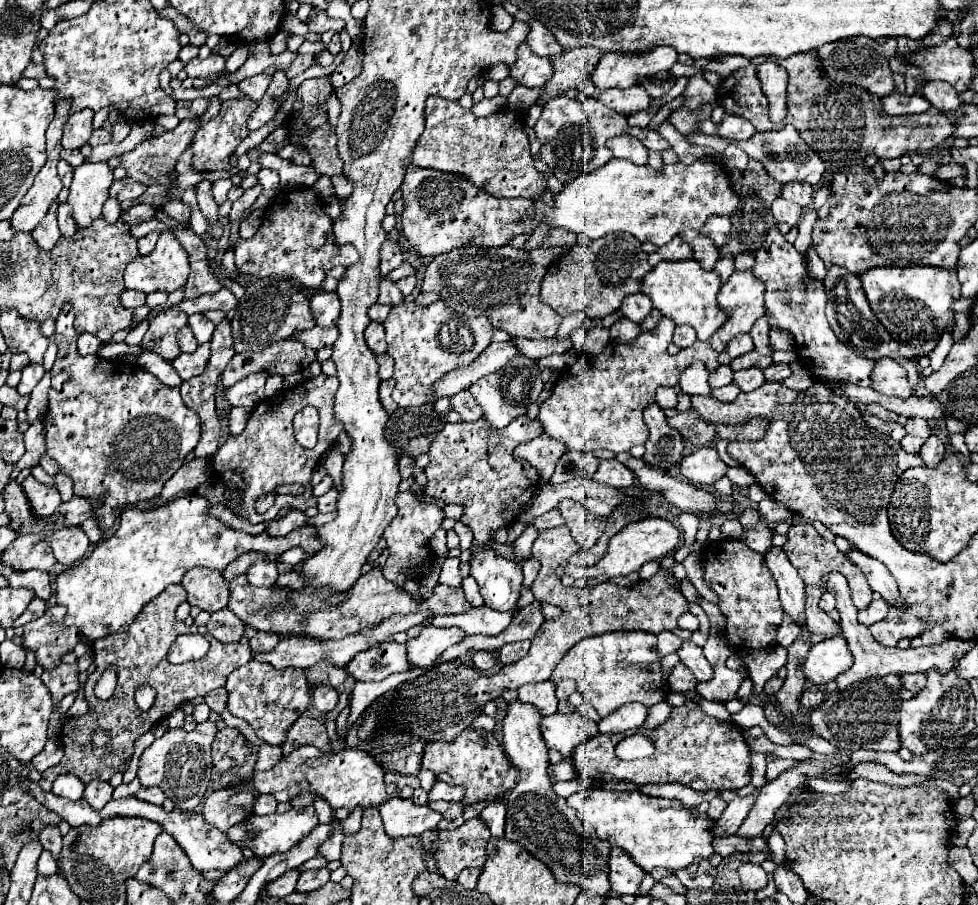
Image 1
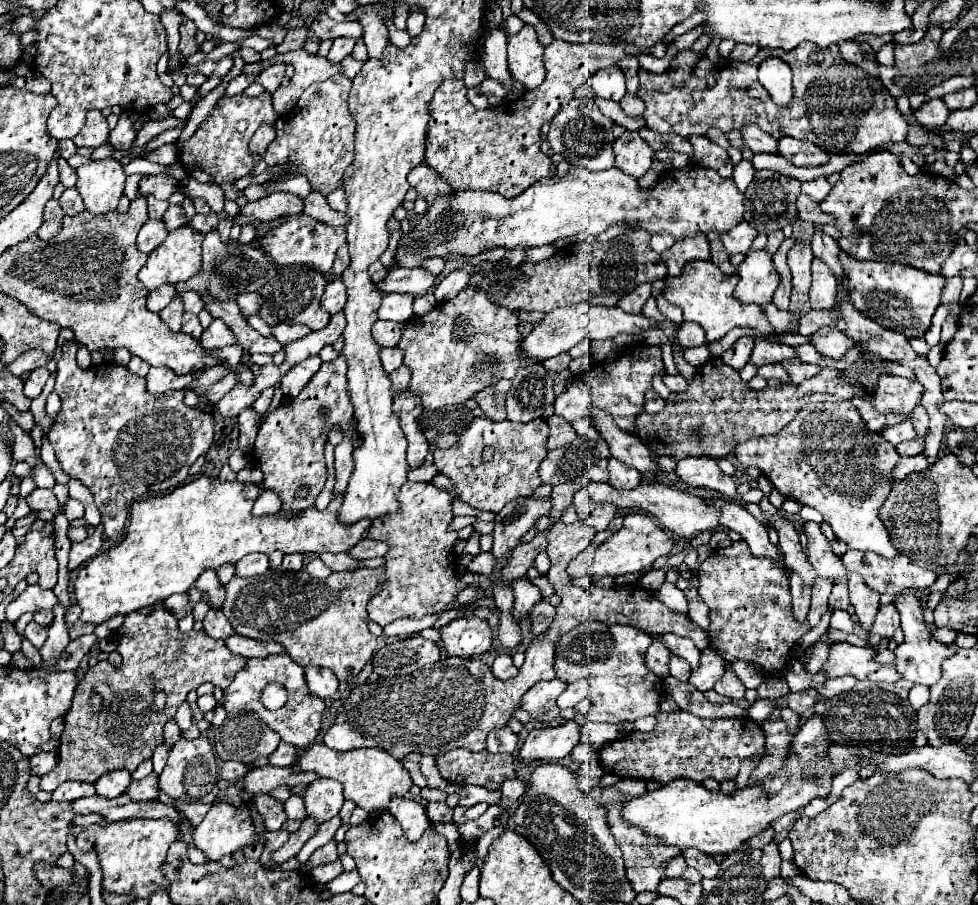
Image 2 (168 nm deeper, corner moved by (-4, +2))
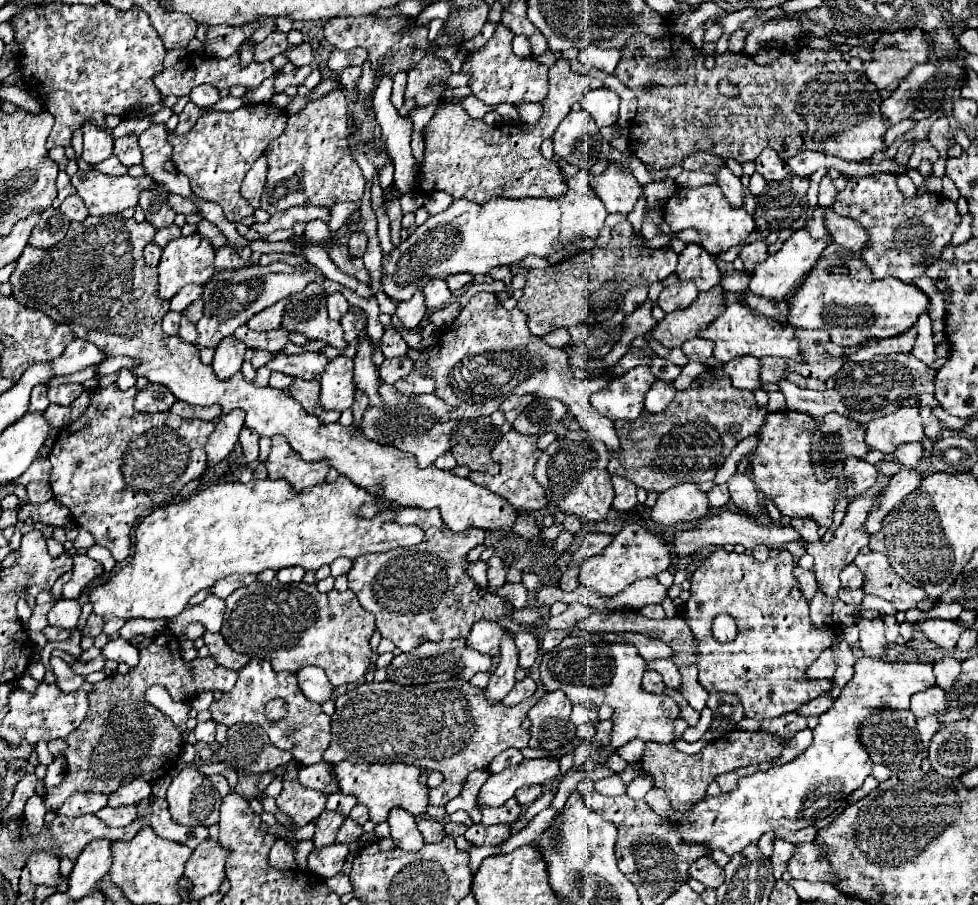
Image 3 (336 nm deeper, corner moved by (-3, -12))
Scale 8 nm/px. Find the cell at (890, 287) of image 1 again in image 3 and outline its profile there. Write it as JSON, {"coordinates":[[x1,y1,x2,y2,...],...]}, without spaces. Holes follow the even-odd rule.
{"coordinates":[[832,254,828,258,818,260,818,264,812,268,810,276,802,284,802,288,794,294,792,304,790,304,790,314,788,322,794,328,810,328,810,330,826,330,832,338,834,344,838,346,854,346,866,338,894,338,898,334,908,332,920,314,928,312,928,296,902,280,896,278,874,278,872,272,868,272,868,266,860,258,850,258,850,256,840,256]]}

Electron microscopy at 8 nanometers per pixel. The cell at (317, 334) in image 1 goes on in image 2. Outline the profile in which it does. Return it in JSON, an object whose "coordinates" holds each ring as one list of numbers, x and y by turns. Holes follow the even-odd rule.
{"coordinates":[[277,324,277,326,271,326,271,332,281,344,289,344,293,340,299,340,299,338,311,334,311,330,301,324]]}

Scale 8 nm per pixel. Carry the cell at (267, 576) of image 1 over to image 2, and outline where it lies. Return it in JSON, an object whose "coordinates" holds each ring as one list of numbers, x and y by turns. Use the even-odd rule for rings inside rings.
{"coordinates":[[249,554,235,564,235,574,249,578,249,576,263,574,267,568,269,568,269,558,265,554]]}

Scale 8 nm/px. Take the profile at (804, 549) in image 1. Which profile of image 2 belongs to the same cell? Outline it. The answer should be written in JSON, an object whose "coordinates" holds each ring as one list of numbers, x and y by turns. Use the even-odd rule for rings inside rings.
{"coordinates":[[849,574,849,596,851,596,851,606,855,608,857,620,861,628,867,632,869,626,875,622,875,614,879,610,879,592,871,590,857,574]]}

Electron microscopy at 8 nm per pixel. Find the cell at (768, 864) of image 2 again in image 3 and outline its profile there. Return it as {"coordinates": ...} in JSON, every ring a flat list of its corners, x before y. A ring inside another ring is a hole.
{"coordinates":[[784,840,774,842,774,852,770,856,770,862,772,862,772,870,774,870,776,880,780,880,782,874,786,872,788,860,792,856,792,848,794,848,794,844,790,844,790,842,784,842]]}

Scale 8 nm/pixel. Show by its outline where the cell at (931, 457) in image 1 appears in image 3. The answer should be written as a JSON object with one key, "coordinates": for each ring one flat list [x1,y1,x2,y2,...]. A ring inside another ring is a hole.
{"coordinates":[[880,488,880,490,874,492,874,494,858,496,858,498,848,506,842,524,836,528,834,538,832,538,826,546,824,546,822,542,806,546,806,552,814,556,814,576,816,576,818,588,820,588,820,592,822,592,826,598,832,600,832,618,834,618,836,624,848,626,848,624,854,624,854,622,858,620,858,618,852,616,856,610,854,610,852,606,840,602,840,598,838,598,838,590,840,590,840,586,838,586,838,584,840,584,840,578,838,578,838,576,840,576,840,572,842,572,848,564,852,564,852,560,856,558,856,554,860,552,860,548,868,546,870,534,864,530,864,526,866,526,866,520,868,520,868,516,870,516,870,510,872,510,874,506,878,506,878,498,882,496,882,492,884,492,884,488]]}

